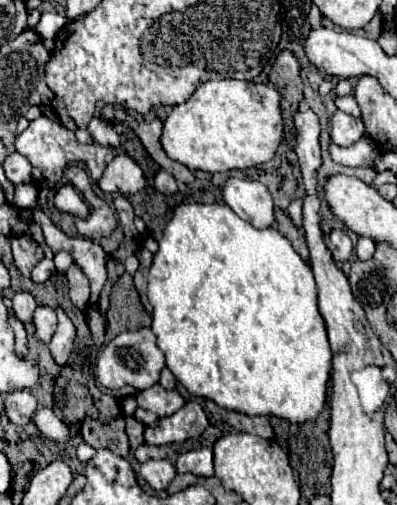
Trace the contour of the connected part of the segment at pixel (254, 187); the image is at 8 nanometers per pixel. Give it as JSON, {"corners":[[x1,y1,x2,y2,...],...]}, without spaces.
{"corners":[[229,177,221,187,223,201,253,227,261,229,265,225,273,225,273,199,267,187,259,181]]}

